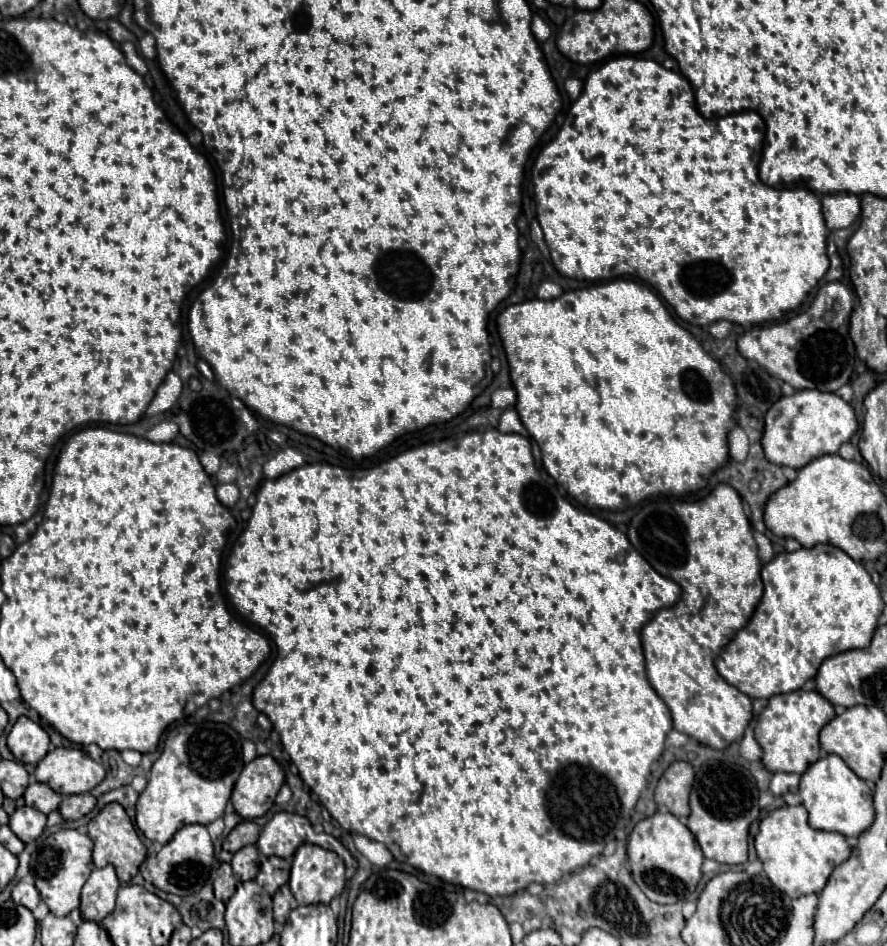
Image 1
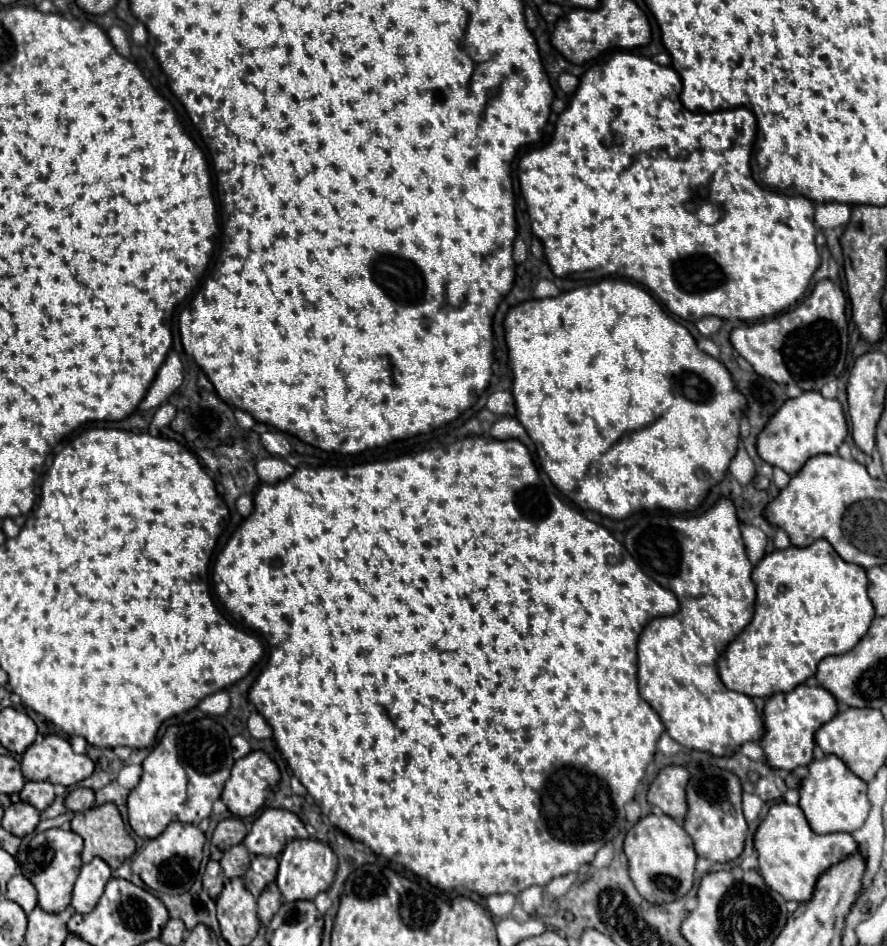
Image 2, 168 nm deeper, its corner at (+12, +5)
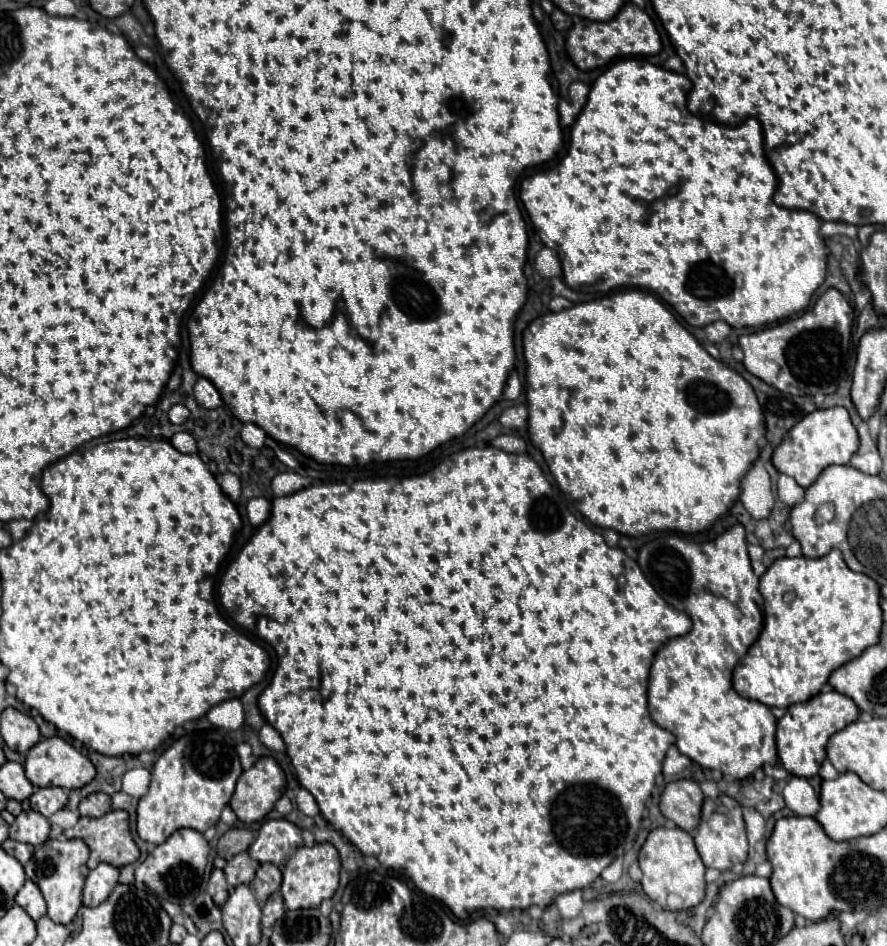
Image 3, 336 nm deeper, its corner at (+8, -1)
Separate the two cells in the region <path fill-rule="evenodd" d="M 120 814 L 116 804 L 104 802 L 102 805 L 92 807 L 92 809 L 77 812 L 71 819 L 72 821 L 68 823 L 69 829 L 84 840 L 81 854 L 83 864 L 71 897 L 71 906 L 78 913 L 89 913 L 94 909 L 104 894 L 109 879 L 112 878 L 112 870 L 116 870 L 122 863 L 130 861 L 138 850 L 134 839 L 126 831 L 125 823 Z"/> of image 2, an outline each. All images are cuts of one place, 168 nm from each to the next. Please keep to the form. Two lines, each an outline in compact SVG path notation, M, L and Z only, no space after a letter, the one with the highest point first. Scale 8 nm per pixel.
M104 802L102 805L92 807L83 812L77 812L68 823L70 830L80 835L84 840L84 848L81 854L83 864L90 863L92 859L99 857L113 870L118 869L122 863L130 861L131 857L138 850L134 839L126 831L125 823L120 815L116 804Z
M99 857L92 859L90 863L82 864L71 897L71 906L76 912L83 914L94 909L112 878L112 870L108 863Z

